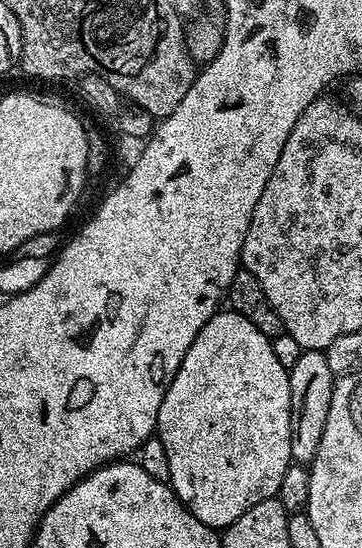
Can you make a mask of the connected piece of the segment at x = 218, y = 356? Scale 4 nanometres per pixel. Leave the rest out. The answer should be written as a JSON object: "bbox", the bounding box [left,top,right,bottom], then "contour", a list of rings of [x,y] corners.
{"bbox":[156,311,292,531],"contour":[[[233,311],[215,313],[212,319],[208,319],[208,323],[204,323],[200,335],[192,339],[192,347],[188,347],[184,363],[180,363],[180,371],[176,371],[164,395],[164,403],[160,403],[156,435],[160,443],[164,443],[164,452],[168,454],[170,488],[186,504],[186,510],[196,515],[196,519],[200,519],[200,523],[204,523],[209,529],[215,531],[227,529],[229,525],[236,523],[236,519],[240,519],[240,515],[244,515],[244,511],[248,511],[248,507],[256,507],[256,503],[264,499],[277,497],[278,488],[284,479],[284,471],[288,471],[292,463],[292,431],[290,430],[290,371],[284,367],[284,363],[280,363],[280,359],[276,359],[273,340],[263,335],[255,325],[248,323],[244,315]]]}

